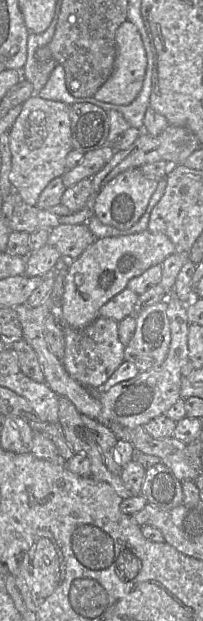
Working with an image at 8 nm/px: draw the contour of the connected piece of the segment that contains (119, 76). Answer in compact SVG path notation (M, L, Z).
M129 20L124 21L116 30L116 58L113 72L106 82L97 90L97 100L117 105L130 104L140 93L147 68L146 50L137 27Z

